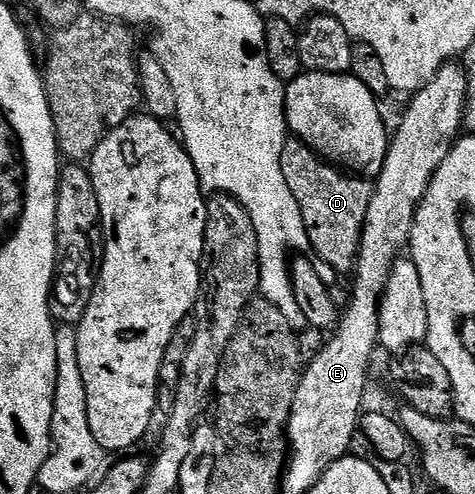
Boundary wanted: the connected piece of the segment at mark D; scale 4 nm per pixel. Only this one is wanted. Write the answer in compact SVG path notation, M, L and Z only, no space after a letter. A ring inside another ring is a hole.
M287 142L282 153L280 169L284 169L284 181L288 181L288 189L292 189L292 197L296 197L296 205L300 205L300 213L304 217L304 229L308 233L309 250L315 251L334 271L353 272L354 261L358 258L358 246L362 240L362 226L368 217L368 205L372 201L374 188L371 180L351 177L343 173L337 166L317 156L305 143Z

